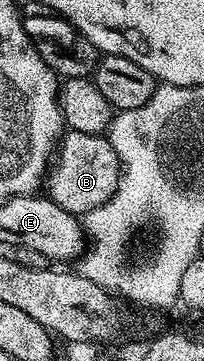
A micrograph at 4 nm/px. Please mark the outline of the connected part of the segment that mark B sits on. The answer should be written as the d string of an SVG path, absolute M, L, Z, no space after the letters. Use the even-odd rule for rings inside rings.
M66 131L59 141L55 159L47 172L47 195L50 200L63 206L63 210L81 218L113 197L120 180L121 160L115 154L109 139L104 135Z

